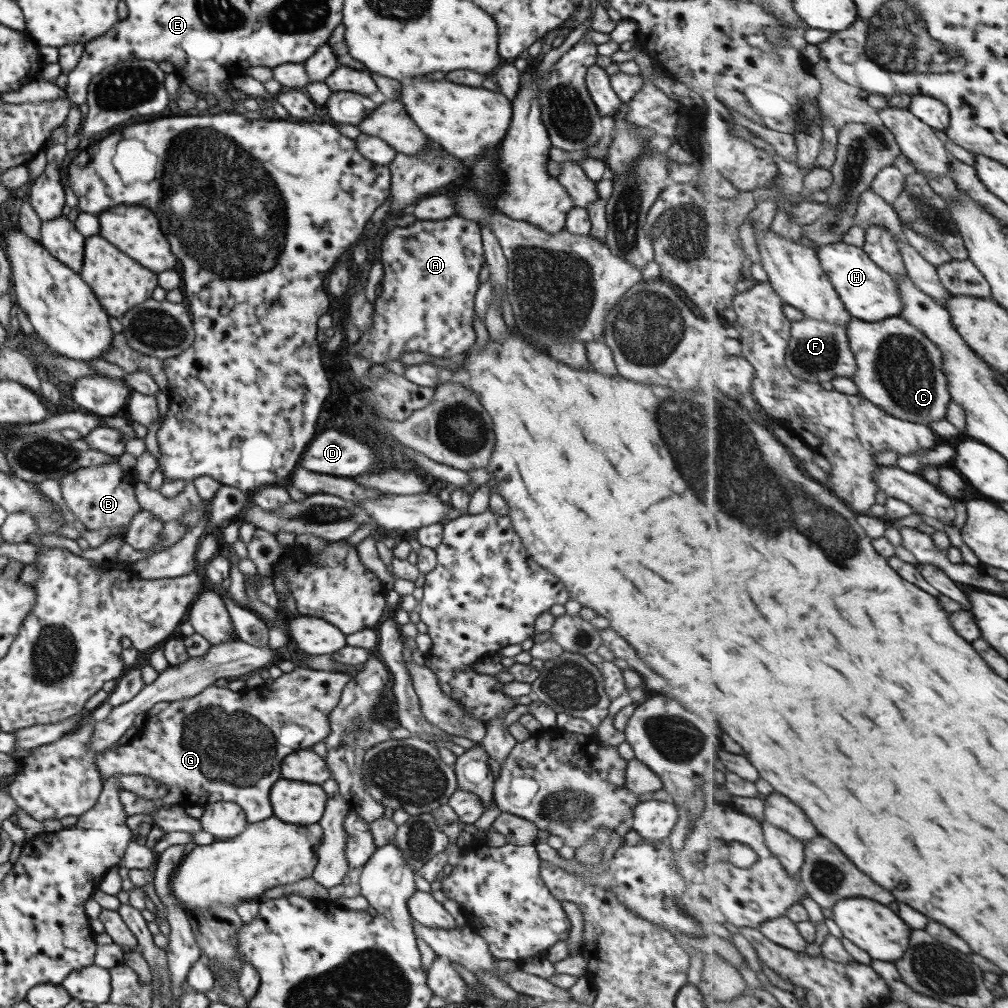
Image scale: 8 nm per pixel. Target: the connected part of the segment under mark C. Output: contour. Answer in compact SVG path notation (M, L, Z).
M901 316L882 322L866 322L854 318L849 326L849 335L852 349L859 360L859 371L853 379L859 387L859 394L868 397L893 416L904 420L930 424L948 417L949 406L953 400L948 375L944 371L944 351L924 331Z

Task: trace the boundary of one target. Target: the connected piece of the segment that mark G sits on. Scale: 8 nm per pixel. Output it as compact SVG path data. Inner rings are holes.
M298 666L293 672L284 673L273 684L262 684L256 688L244 688L232 692L229 688L208 686L200 695L172 702L157 702L146 713L146 721L138 728L132 740L112 751L96 756L96 767L100 769L102 781L116 775L140 774L164 783L168 793L164 798L146 800L132 791L118 792L126 816L152 814L158 807L168 805L205 806L218 801L239 804L246 812L247 822L260 822L272 816L268 792L280 778L280 764L294 750L312 749L310 746L324 741L330 735L328 714L336 708L343 689L355 678L354 673L334 673L306 670Z

